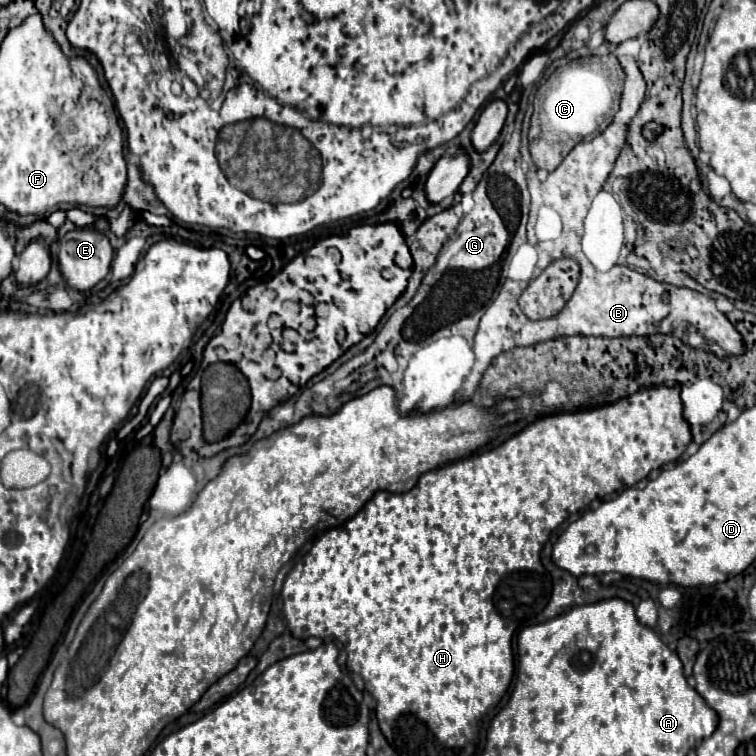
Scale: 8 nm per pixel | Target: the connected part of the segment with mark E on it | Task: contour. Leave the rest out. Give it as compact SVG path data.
M83 227L73 229L59 239L59 265L65 281L79 291L89 291L97 281L101 281L111 267L113 261L113 247L109 243L109 237L97 229L97 227Z

